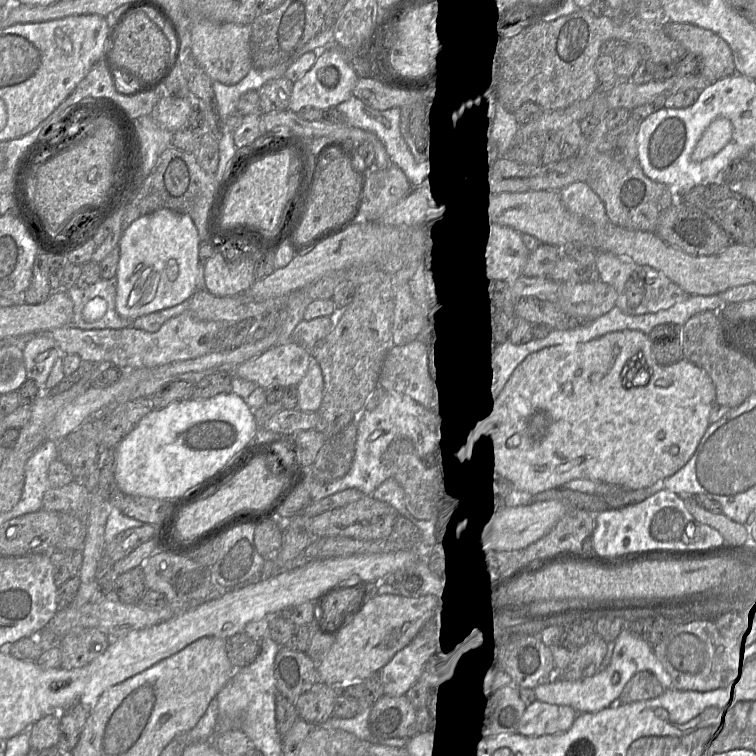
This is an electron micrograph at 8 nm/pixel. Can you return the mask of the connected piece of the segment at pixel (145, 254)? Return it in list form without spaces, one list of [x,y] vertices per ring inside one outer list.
[[[163,208],[133,221],[118,243],[115,308],[119,316],[133,321],[189,299],[196,291],[199,246],[197,228],[186,214]]]

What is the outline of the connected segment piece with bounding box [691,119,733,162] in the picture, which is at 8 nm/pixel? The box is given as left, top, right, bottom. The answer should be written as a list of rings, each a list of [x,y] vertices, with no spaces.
[[[727,119],[712,122],[700,137],[691,159],[701,162],[720,152],[732,138],[732,124]]]

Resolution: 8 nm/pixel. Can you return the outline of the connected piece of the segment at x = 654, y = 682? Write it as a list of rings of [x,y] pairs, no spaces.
[[[638,671],[624,685],[616,705],[656,698],[664,690],[666,689],[663,689],[654,674],[649,671]]]

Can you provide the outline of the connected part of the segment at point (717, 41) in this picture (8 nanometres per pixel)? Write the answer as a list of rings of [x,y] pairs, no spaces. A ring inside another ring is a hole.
[[[670,21],[663,22],[663,30],[682,44],[687,52],[702,60],[708,83],[736,74],[730,47],[714,32],[693,24]]]

